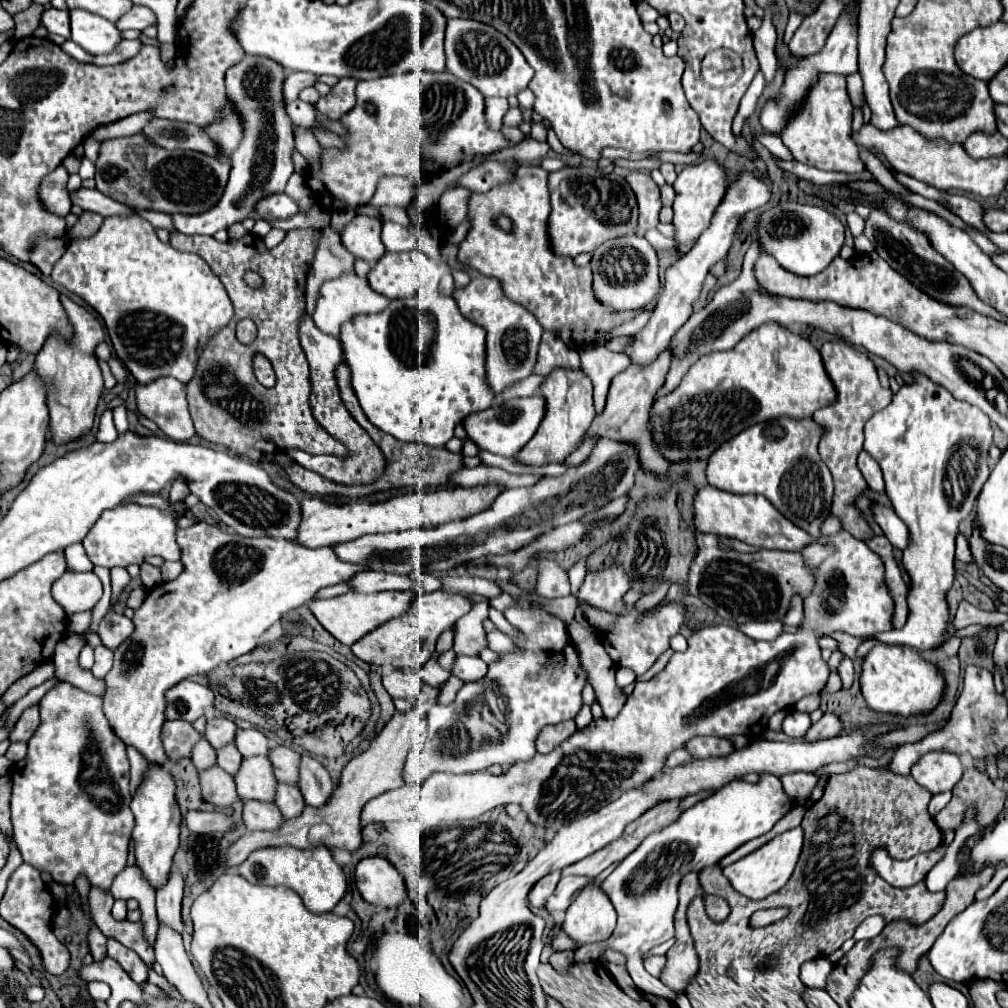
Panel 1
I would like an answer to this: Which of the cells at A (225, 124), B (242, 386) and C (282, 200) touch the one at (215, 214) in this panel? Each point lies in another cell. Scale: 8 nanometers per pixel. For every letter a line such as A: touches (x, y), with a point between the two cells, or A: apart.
A: touches (241, 126)
B: touches (192, 234)
C: touches (266, 197)

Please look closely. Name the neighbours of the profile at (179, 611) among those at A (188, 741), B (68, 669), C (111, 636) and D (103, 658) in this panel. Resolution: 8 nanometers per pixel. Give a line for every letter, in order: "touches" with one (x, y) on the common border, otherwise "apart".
A: touches (162, 743)
B: touches (104, 688)
C: touches (128, 635)
D: touches (111, 666)

